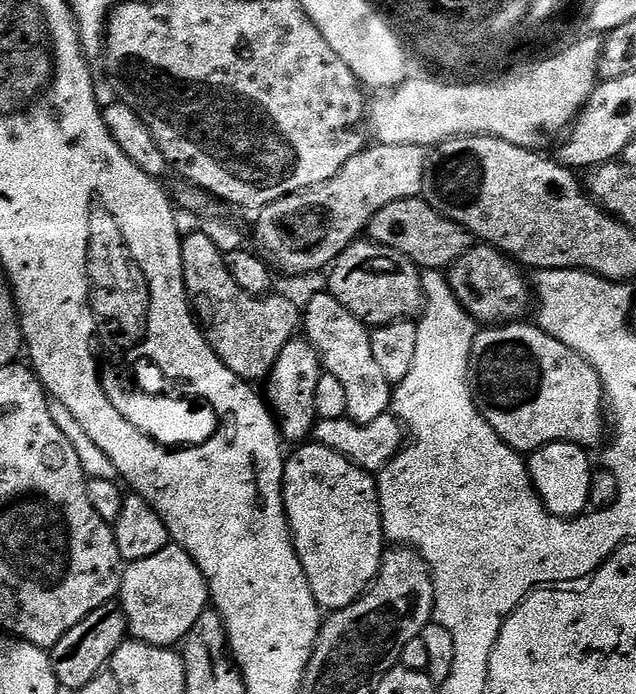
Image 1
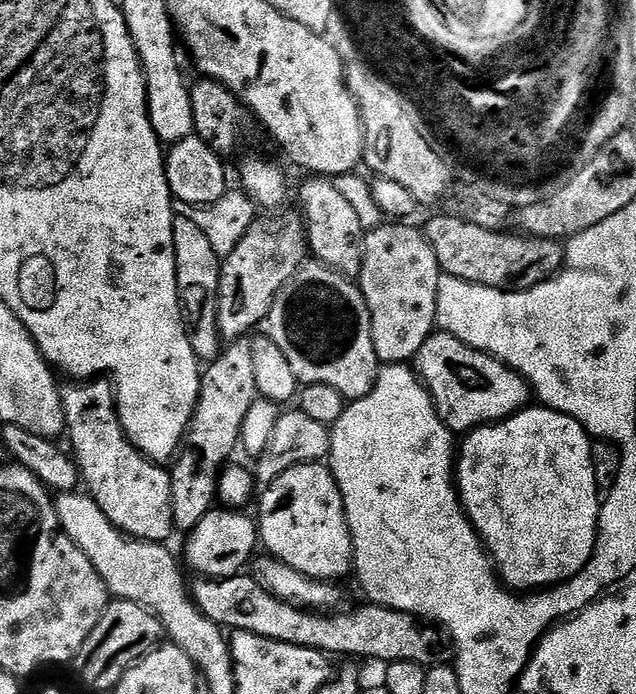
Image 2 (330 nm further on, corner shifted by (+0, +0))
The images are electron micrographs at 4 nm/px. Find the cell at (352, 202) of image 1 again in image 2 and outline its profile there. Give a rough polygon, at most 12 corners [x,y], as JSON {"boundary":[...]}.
{"boundary":[[299,215],[258,218],[220,266],[225,341],[267,321],[310,256]]}

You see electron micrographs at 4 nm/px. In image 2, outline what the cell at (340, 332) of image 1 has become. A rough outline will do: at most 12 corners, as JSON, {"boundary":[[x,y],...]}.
{"boundary":[[319,262],[273,300],[267,335],[301,385],[348,402],[382,365],[359,283]]}

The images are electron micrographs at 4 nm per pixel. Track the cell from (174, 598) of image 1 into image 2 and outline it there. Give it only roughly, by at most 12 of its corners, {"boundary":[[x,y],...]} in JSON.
{"boundary":[[213,506],[187,533],[197,577],[241,575],[258,548],[247,511]]}

